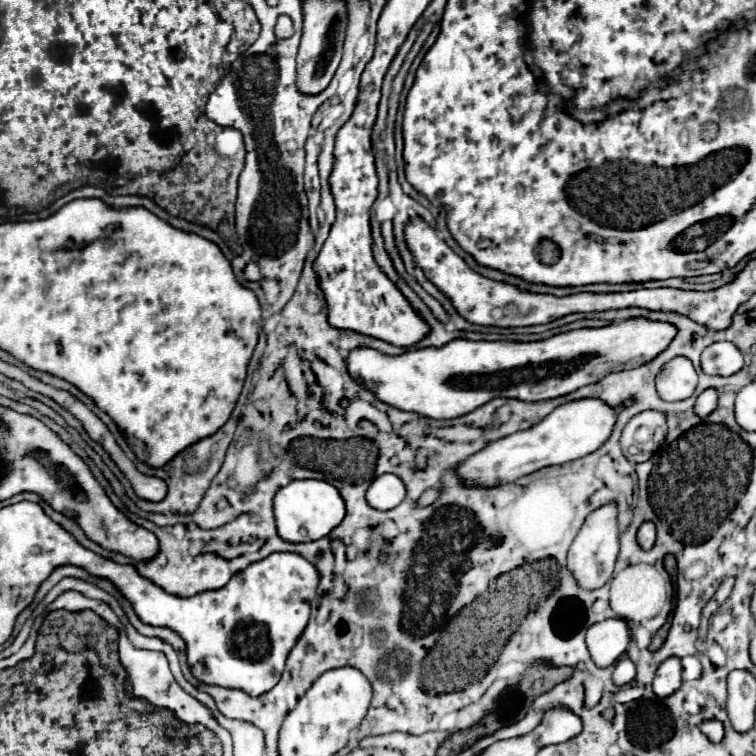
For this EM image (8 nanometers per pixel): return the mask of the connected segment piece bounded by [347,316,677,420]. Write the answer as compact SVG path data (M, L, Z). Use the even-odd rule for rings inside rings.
M639 316L639 318L619 320L603 328L581 328L581 330L563 332L539 342L485 342L485 340L473 342L473 340L457 338L441 348L423 348L413 352L409 350L401 356L385 356L373 348L357 348L347 356L347 366L349 366L349 374L359 384L375 392L375 396L379 396L381 402L401 410L417 412L427 418L447 420L447 418L459 418L467 412L473 412L475 408L499 396L517 398L525 402L539 402L539 400L565 396L569 392L575 392L581 386L599 382L603 376L611 372L633 370L655 360L663 350L669 348L675 336L677 336L675 324L657 322Z

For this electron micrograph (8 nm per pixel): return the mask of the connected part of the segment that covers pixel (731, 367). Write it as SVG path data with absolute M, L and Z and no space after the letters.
M715 342L701 354L701 368L705 374L731 376L743 368L743 356L731 342Z

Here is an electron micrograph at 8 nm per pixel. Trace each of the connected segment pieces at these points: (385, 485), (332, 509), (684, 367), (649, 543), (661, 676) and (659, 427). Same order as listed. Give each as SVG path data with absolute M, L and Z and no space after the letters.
M395 474L377 476L371 482L365 498L375 510L391 510L405 498L405 484Z
M293 480L275 494L277 532L287 542L313 542L327 536L345 518L345 502L339 490L323 480Z
M679 356L669 360L657 376L657 394L667 402L689 398L697 388L697 372L693 364Z
M645 522L641 524L639 532L637 532L637 542L643 550L651 550L655 544L655 524L653 522Z
M671 656L665 662L661 662L661 666L657 668L657 674L653 680L653 692L659 698L667 698L675 690L679 690L679 686L681 686L681 662L679 658Z
M641 412L629 420L621 434L621 448L627 460L645 462L665 442L667 424L661 412Z

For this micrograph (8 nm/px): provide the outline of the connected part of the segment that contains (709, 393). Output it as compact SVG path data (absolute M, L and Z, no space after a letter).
M711 388L703 390L699 394L697 402L695 402L695 414L699 418L707 418L715 408L717 408L717 394L715 394L715 390L711 390Z

